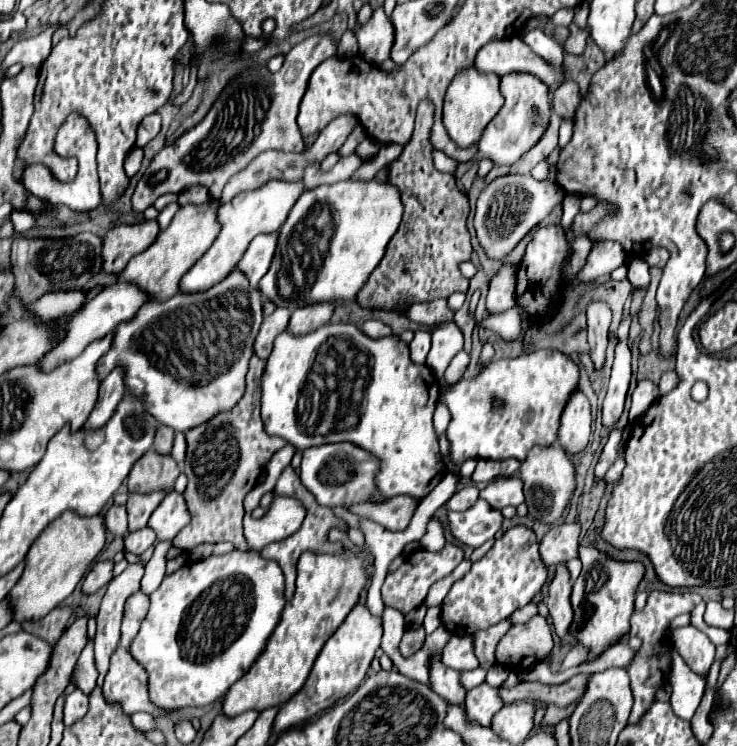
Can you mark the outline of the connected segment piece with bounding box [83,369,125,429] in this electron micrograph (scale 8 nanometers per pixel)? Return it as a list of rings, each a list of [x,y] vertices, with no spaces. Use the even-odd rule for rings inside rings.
[[[115,369],[101,381],[97,405],[91,411],[91,415],[83,427],[91,427],[91,429],[103,427],[103,423],[107,423],[107,419],[111,419],[111,415],[115,413],[115,407],[119,405],[119,399],[123,399],[123,397],[125,397],[123,373],[121,373],[121,369]]]

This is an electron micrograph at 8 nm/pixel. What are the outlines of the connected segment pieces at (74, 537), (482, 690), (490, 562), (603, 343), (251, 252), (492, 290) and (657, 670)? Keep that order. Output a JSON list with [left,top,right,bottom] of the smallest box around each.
[[9,513,105,623],[465,681,503,727],[443,525,547,635],[587,301,611,369],[237,231,279,287],[487,265,517,315],[625,591,703,723]]

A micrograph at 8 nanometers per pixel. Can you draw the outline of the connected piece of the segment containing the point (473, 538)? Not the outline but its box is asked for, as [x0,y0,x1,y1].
[447,499,503,547]

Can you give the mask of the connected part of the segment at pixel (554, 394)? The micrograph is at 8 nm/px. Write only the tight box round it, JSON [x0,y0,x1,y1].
[441,349,579,467]

